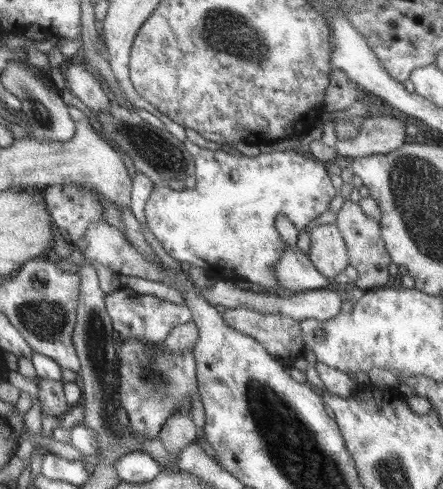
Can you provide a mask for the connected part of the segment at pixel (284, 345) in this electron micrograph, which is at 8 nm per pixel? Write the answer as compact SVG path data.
M225 308L221 314L227 326L233 326L237 332L251 336L257 340L261 346L265 346L265 352L269 352L273 358L277 358L285 368L293 368L297 360L305 356L305 334L301 334L301 322L293 320L291 316L283 312L273 312L273 314L263 314L253 308Z

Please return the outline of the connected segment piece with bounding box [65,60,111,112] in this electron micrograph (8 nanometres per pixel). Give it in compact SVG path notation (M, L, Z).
M71 60L71 66L65 68L65 82L67 90L77 96L91 112L107 112L111 102L103 94L99 82L85 72L83 66L79 66L79 60Z

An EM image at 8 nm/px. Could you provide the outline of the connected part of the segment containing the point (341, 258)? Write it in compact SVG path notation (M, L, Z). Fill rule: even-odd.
M325 224L309 230L309 244L307 244L307 256L313 262L313 266L325 276L327 280L333 280L339 272L347 270L347 254L345 254L345 242L339 234L339 228L335 224Z

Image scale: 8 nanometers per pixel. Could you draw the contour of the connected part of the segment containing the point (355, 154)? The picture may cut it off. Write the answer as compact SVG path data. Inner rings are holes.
M371 116L361 124L357 136L335 144L337 158L365 158L389 154L409 142L409 138L405 136L405 126L405 122L393 116Z

